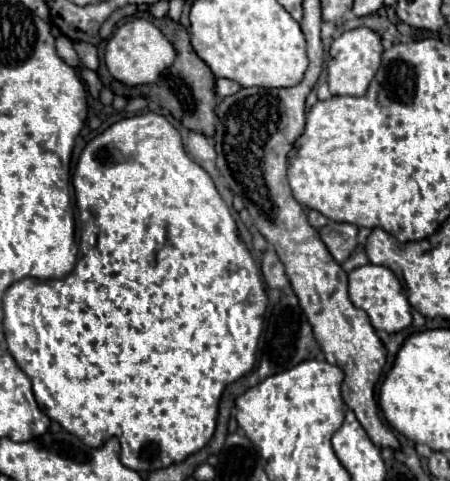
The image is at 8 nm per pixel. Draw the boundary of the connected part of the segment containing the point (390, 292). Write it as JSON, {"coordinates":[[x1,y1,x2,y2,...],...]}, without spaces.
{"coordinates":[[365,264,365,266,349,272,349,298,357,308,367,312,371,324,377,330,385,330,387,334,397,334,397,332,409,328,413,322,407,292,403,290,403,286,395,278,395,274,385,266]]}

